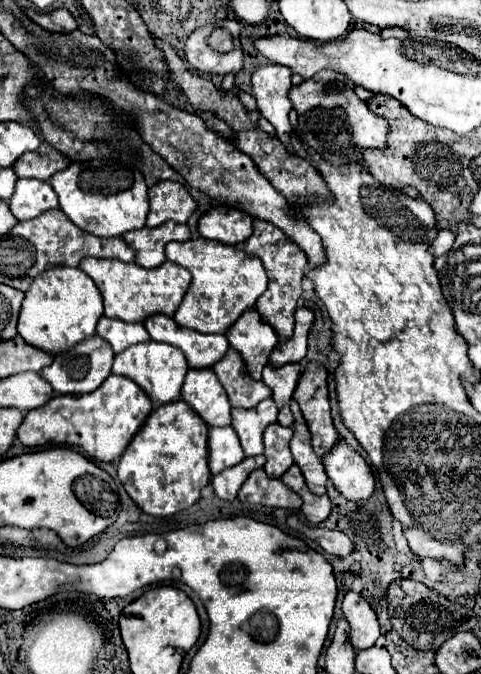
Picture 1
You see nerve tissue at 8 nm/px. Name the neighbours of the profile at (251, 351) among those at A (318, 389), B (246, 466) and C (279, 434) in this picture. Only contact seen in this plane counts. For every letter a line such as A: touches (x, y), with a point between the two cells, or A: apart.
A: apart
B: apart
C: apart

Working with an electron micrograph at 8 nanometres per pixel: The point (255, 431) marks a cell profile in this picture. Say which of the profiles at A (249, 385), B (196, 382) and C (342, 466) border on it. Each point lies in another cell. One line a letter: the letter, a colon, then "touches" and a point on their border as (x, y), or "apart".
A: touches (251, 407)
B: touches (230, 416)
C: apart

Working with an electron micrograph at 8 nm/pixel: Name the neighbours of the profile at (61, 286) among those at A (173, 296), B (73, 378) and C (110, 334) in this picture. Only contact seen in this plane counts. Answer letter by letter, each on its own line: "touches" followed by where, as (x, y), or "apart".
A: touches (96, 287)
B: touches (75, 345)
C: touches (96, 324)

